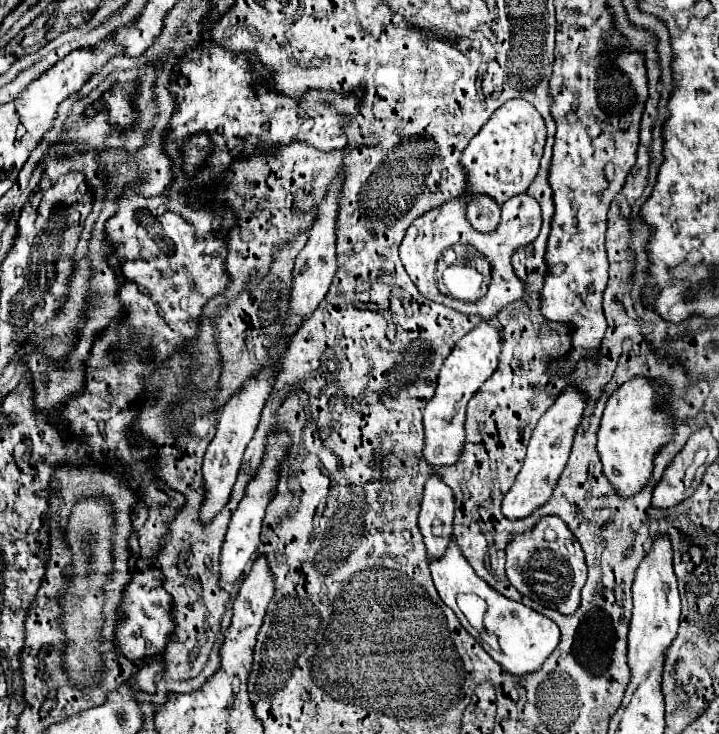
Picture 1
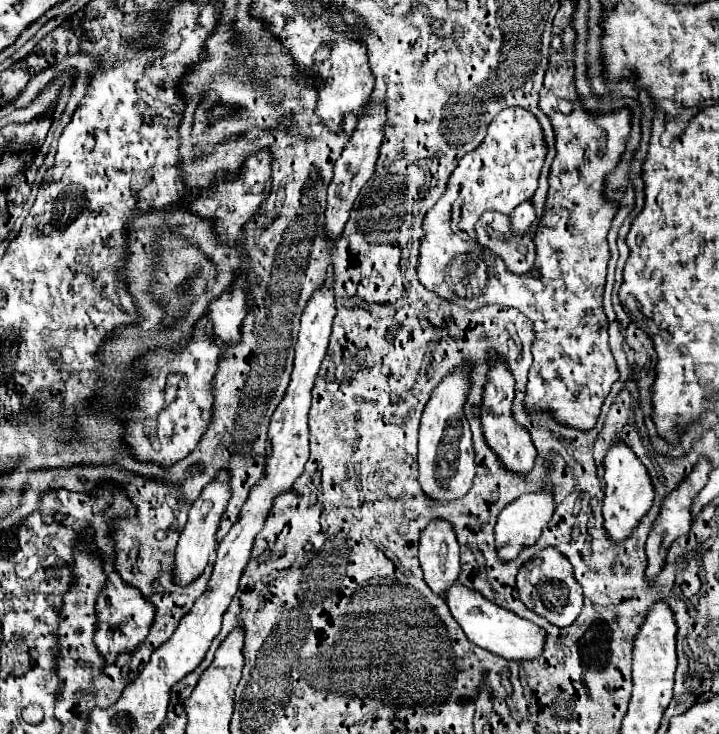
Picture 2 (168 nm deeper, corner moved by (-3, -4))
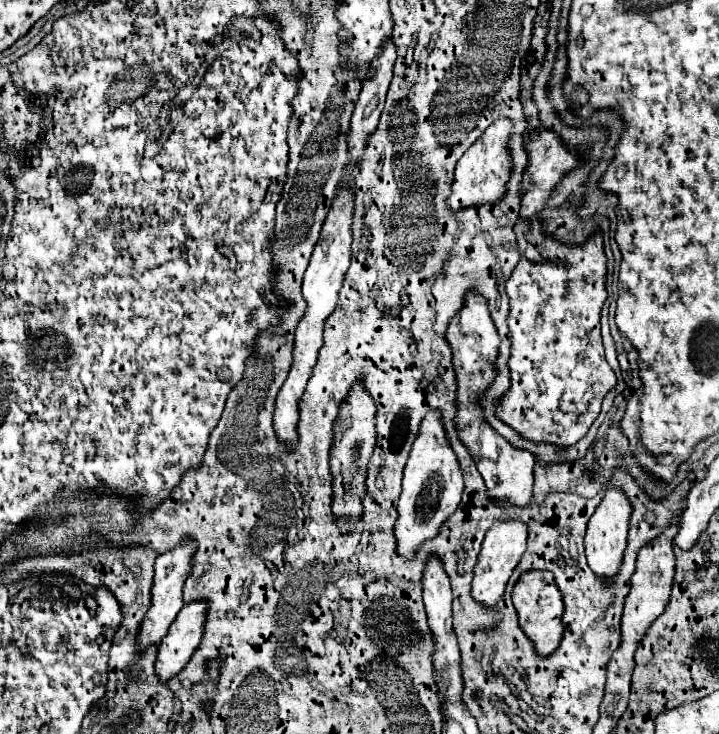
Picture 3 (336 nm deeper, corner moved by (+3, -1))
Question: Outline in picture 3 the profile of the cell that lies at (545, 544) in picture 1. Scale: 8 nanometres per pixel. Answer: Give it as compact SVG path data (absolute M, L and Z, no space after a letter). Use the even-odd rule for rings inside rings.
M527 571L521 575L513 589L513 605L517 609L519 625L523 633L533 643L539 657L549 657L557 651L563 639L563 627L561 627L561 615L563 615L563 599L557 591L557 585L553 583L553 575L547 571Z

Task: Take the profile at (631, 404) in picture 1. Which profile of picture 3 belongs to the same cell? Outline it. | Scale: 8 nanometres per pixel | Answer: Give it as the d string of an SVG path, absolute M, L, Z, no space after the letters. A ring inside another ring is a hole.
M607 489L605 499L595 509L593 517L587 523L585 533L585 557L589 569L603 579L613 579L619 573L623 563L623 551L627 547L627 531L629 531L629 517L631 517L631 503L619 489Z

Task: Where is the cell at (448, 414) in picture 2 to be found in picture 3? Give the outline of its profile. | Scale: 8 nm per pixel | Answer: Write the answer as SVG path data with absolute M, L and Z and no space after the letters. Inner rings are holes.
M431 411L429 417L423 419L421 431L413 443L409 461L405 465L403 475L403 493L397 503L397 521L393 525L395 541L397 541L397 555L403 559L413 559L419 547L427 541L437 537L441 525L455 513L461 503L463 495L463 475L459 463L445 439L443 425L439 421L439 413Z

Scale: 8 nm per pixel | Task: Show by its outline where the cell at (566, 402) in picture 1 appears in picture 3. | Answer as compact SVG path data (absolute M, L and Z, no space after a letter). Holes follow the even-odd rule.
M501 521L495 523L483 541L477 565L473 569L473 581L471 581L471 597L481 603L483 607L497 607L505 593L505 585L517 567L521 555L525 553L525 543L527 543L527 527L521 521Z

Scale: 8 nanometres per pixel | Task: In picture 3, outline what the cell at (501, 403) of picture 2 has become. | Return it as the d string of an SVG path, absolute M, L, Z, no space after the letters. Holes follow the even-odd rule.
M467 291L465 303L461 311L449 321L449 327L445 331L445 339L451 345L453 353L453 367L457 377L457 421L459 421L459 437L469 447L469 453L485 481L487 495L493 501L515 505L515 507L527 507L533 497L533 465L535 459L529 451L513 449L491 425L483 419L483 409L478 402L479 391L487 389L493 381L493 363L497 357L499 347L499 335L491 321L487 299L479 293ZM491 465L491 467L485 467ZM489 471L489 475L485 475Z

